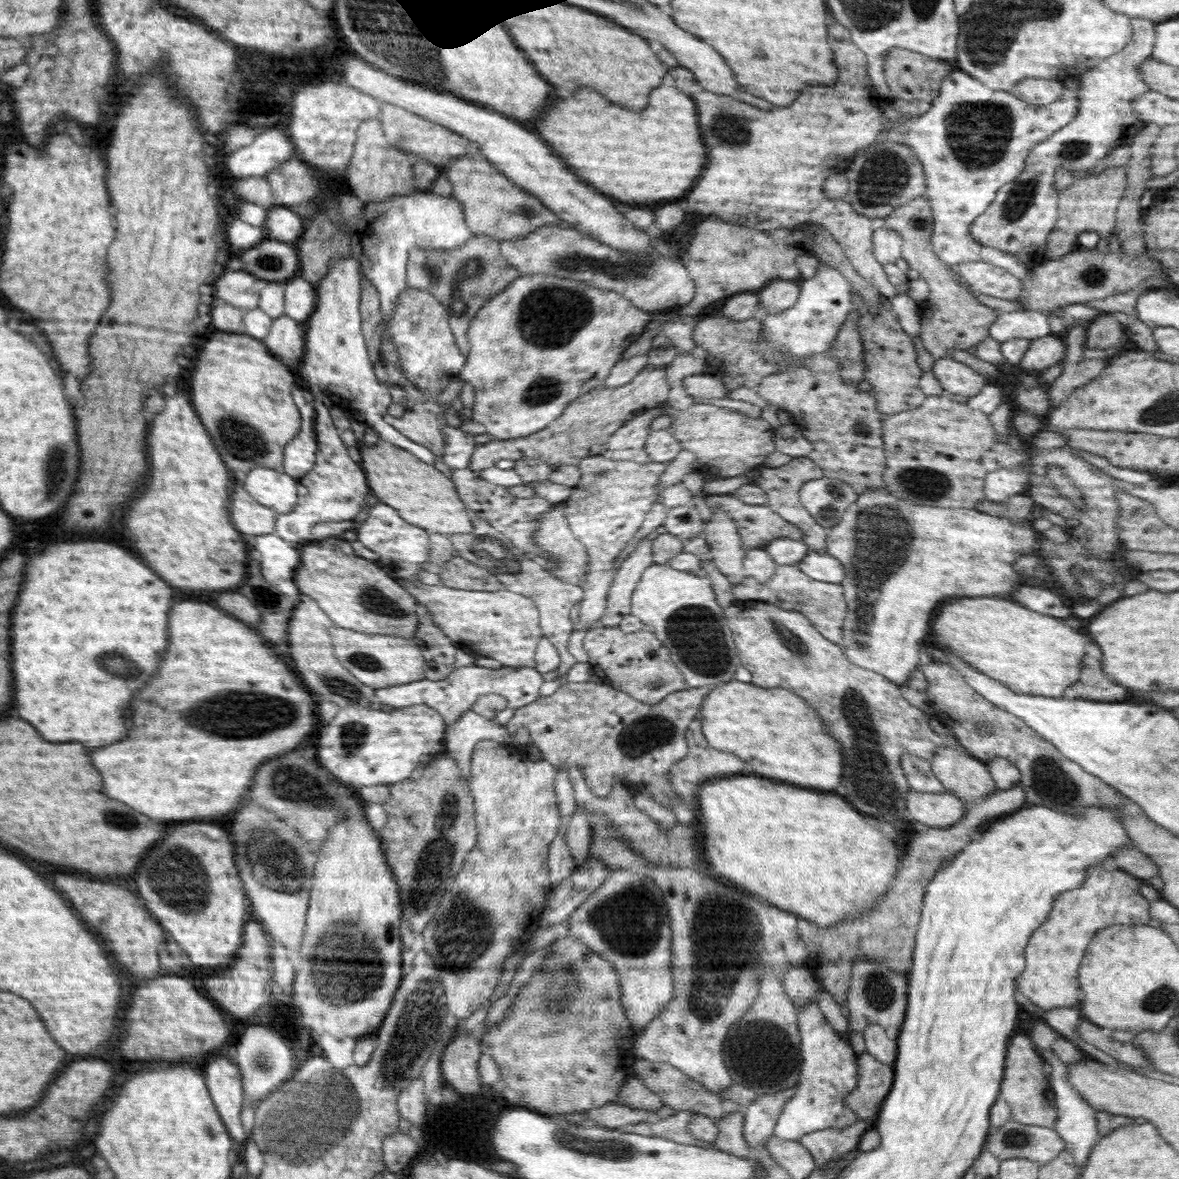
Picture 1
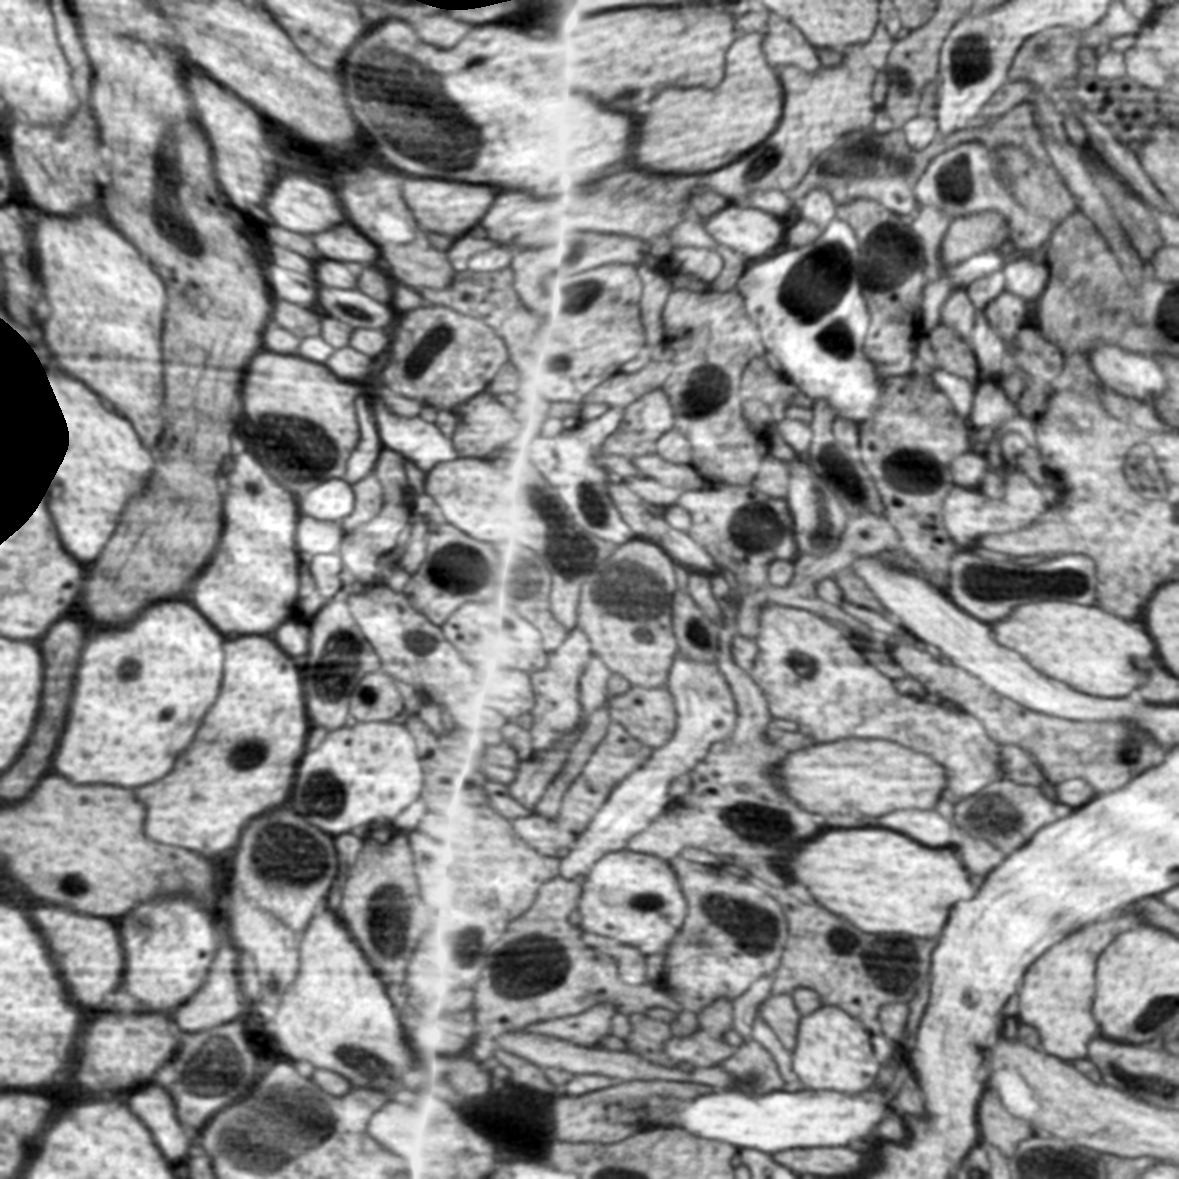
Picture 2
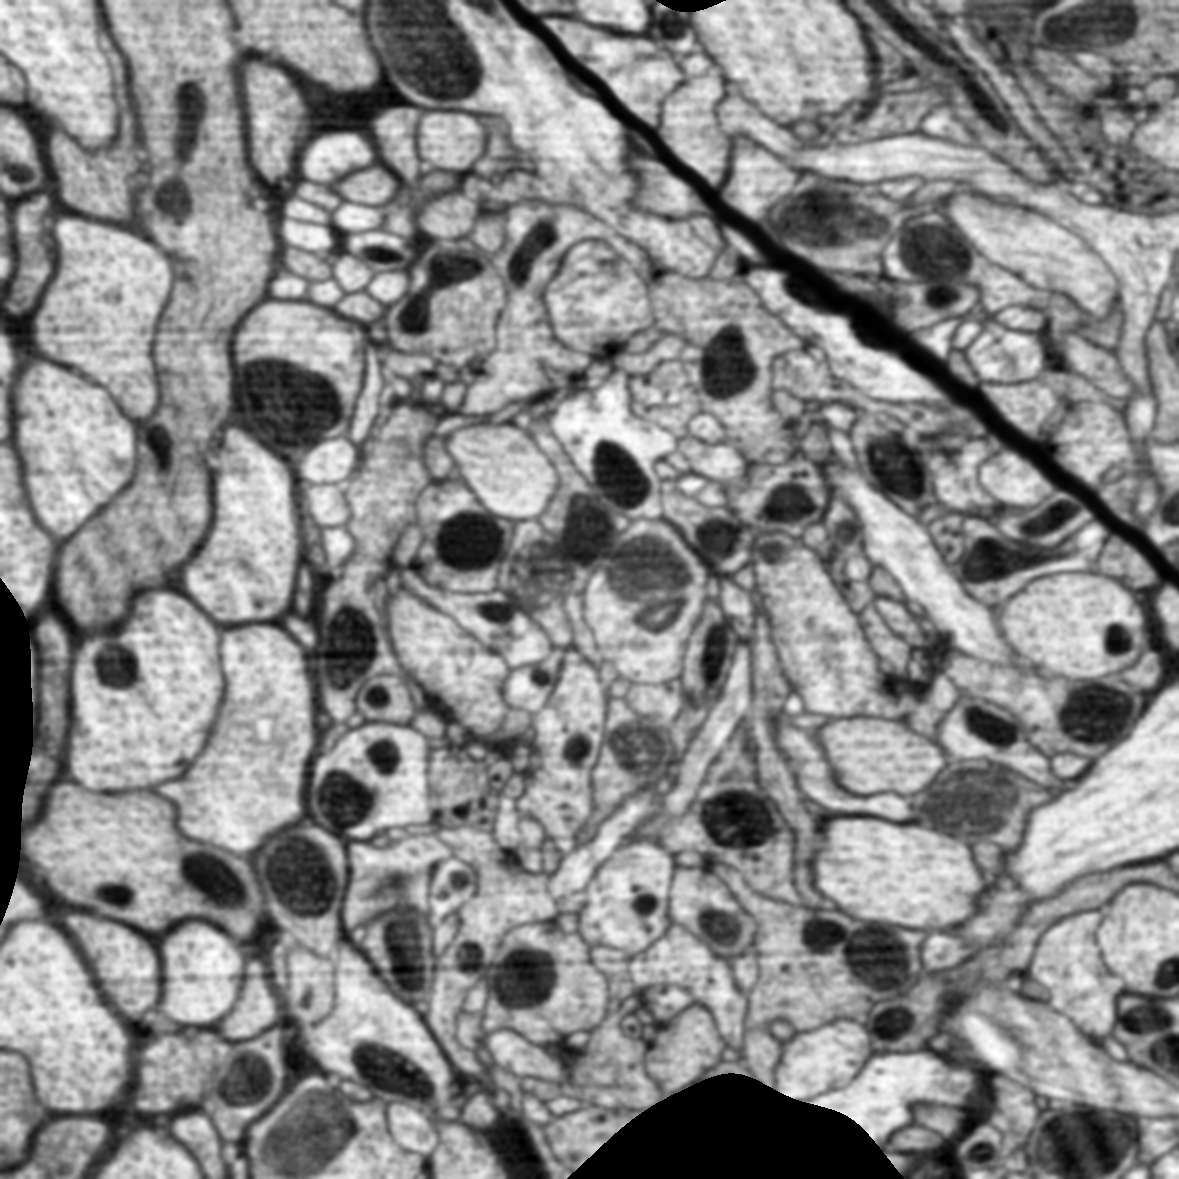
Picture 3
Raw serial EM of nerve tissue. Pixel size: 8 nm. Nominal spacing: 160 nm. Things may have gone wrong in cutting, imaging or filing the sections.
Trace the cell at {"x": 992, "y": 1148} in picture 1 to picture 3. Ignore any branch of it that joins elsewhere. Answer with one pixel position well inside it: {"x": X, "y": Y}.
{"x": 1083, "y": 1151}

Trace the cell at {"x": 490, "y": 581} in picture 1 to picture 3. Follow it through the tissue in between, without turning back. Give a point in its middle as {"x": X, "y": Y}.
{"x": 463, "y": 550}

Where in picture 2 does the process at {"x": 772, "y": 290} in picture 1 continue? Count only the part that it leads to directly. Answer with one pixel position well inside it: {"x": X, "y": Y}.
{"x": 815, "y": 204}

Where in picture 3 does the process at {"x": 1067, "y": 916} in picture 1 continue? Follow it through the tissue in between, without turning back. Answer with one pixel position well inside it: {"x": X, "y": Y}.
{"x": 1066, "y": 960}

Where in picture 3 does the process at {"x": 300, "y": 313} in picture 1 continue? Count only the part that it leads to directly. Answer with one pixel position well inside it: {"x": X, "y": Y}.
{"x": 390, "y": 286}

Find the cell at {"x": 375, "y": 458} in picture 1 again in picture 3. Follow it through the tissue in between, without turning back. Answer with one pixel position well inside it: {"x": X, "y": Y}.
{"x": 500, "y": 463}

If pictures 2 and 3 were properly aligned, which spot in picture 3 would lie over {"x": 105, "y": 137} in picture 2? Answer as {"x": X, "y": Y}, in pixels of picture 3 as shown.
{"x": 131, "y": 124}

